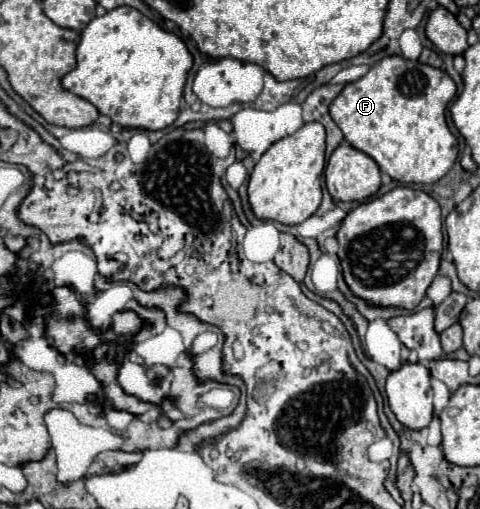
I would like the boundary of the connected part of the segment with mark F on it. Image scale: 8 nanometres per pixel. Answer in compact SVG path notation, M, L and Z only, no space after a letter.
M385 56L361 80L349 82L329 110L345 140L369 154L381 172L403 184L435 184L451 170L459 154L457 138L445 120L445 108L455 94L457 86L447 72L419 60Z

